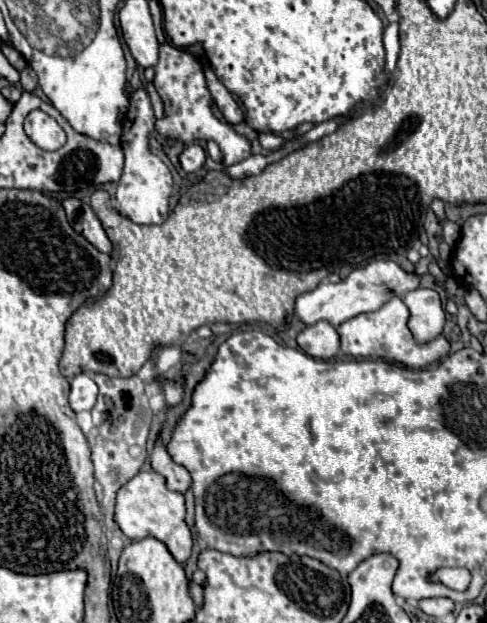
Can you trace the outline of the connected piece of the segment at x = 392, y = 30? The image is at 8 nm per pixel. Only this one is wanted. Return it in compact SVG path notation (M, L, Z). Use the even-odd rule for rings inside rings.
M390 23L384 31L384 47L386 47L386 73L392 73L396 69L398 59L398 23Z

